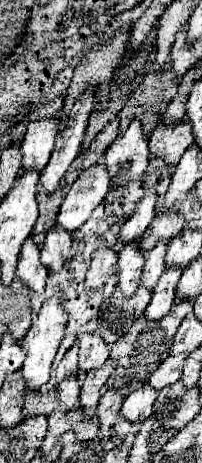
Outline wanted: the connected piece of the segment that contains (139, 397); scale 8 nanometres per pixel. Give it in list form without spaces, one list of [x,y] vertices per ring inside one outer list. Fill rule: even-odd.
[[[143,386],[143,388],[131,392],[125,398],[119,416],[123,416],[125,420],[129,420],[131,424],[137,426],[137,424],[141,424],[143,420],[147,420],[151,416],[155,398],[157,398],[157,392],[153,388],[149,388],[149,386]]]

